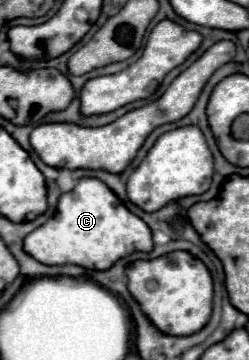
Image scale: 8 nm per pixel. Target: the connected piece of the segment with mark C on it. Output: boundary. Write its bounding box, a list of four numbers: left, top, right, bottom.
[25,176,153,270]

